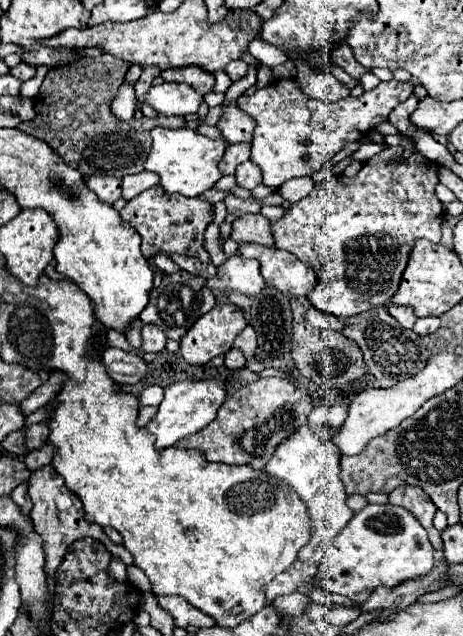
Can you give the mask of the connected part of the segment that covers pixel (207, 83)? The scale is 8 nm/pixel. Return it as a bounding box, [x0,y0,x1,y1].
[161,66,213,96]

